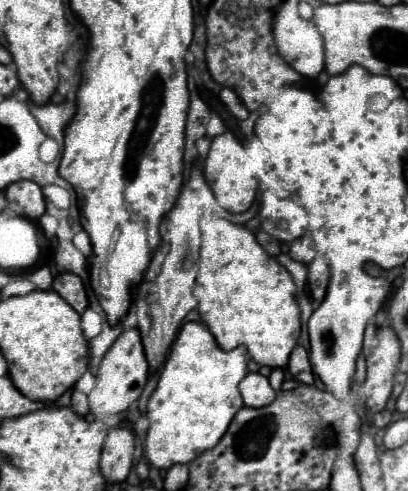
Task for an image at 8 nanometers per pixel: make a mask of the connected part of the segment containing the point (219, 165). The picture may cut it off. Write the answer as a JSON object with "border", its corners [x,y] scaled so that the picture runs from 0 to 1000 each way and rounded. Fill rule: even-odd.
{"border":[[[551,269],[551,273],[522,281],[512,314],[502,322],[498,354],[502,354],[502,367],[507,367],[517,391],[522,391],[527,407],[537,411],[542,424],[551,424],[556,432],[571,432],[571,436],[610,428],[610,420],[625,407],[635,371],[630,371],[630,363],[620,354],[620,342],[610,338],[596,293],[566,269]]]}

